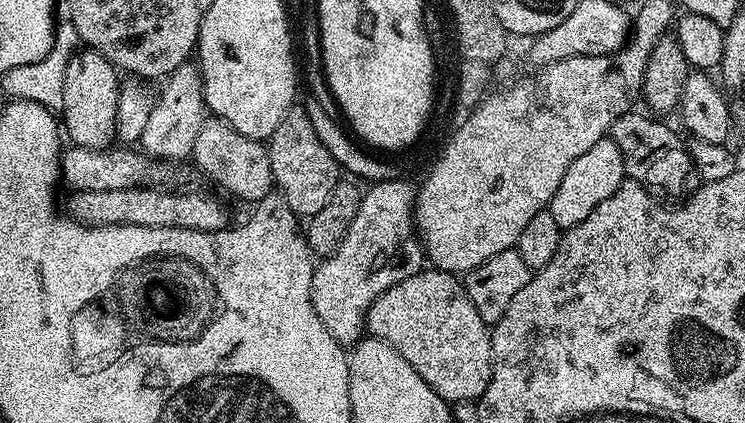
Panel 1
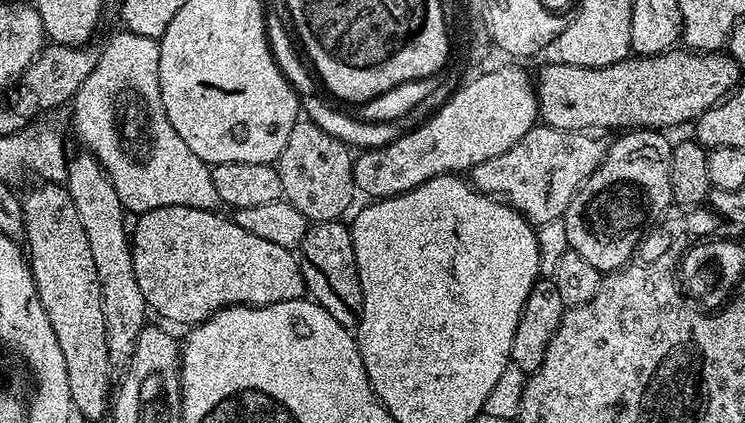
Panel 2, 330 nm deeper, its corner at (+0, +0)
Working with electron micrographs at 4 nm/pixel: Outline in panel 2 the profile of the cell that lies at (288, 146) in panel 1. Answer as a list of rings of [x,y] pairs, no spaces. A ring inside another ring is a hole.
[[[307,118],[297,120],[275,165],[282,178],[283,199],[310,222],[340,220],[352,204],[352,195],[358,192],[352,173],[353,159],[353,149],[338,138],[330,138],[322,126]]]

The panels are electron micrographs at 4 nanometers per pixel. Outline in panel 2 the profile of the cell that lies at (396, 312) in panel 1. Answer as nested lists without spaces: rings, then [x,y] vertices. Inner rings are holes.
[[[166,206],[158,210],[141,212],[135,217],[136,225],[130,228],[130,247],[132,250],[132,261],[134,262],[134,278],[138,278],[138,290],[142,290],[142,298],[149,309],[152,308],[160,316],[173,320],[176,324],[188,324],[195,326],[209,320],[216,312],[229,306],[251,306],[261,308],[262,306],[277,304],[278,302],[301,300],[307,293],[305,279],[302,278],[300,263],[297,255],[288,248],[277,246],[274,242],[268,242],[266,238],[258,238],[258,234],[250,234],[250,230],[242,230],[235,219],[219,216],[219,211],[207,208],[187,208],[186,206]]]

